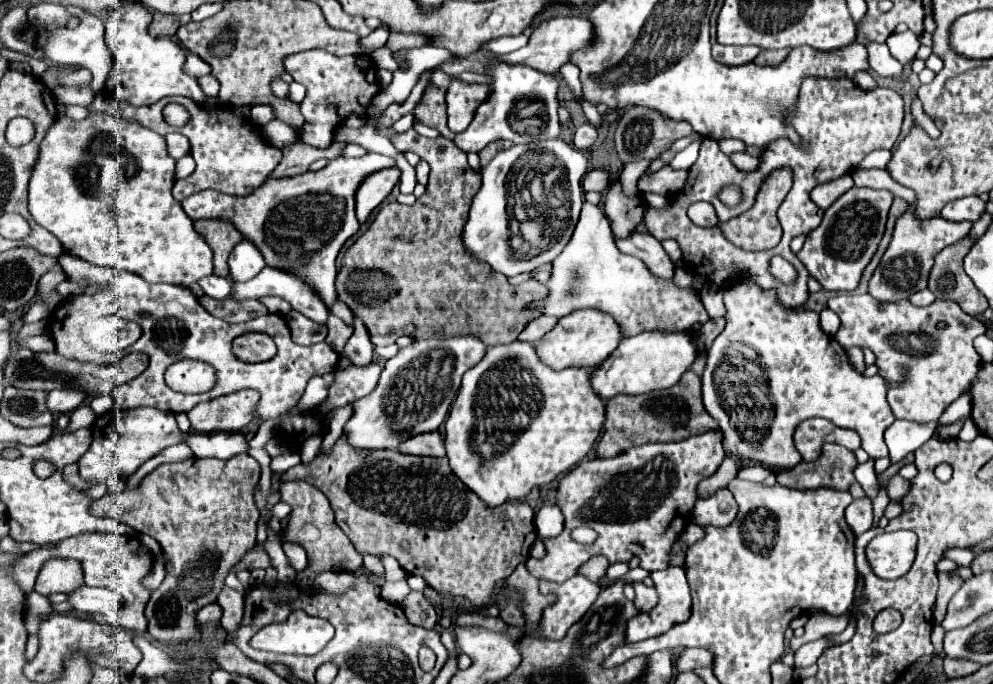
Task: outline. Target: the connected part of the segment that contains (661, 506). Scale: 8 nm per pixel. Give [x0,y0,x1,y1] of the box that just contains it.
[531,431,723,583]

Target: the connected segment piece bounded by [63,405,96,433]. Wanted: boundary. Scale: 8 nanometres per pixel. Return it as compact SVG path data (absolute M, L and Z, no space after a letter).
M81 405L70 415L70 423L63 433L71 433L80 428L89 428L94 423L96 415L90 406Z

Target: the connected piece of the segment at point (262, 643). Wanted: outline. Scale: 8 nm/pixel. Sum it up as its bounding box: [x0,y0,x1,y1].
[249,611,334,656]

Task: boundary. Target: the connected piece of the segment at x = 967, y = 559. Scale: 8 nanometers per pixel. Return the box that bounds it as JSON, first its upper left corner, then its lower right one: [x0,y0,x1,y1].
[943,547,975,565]

